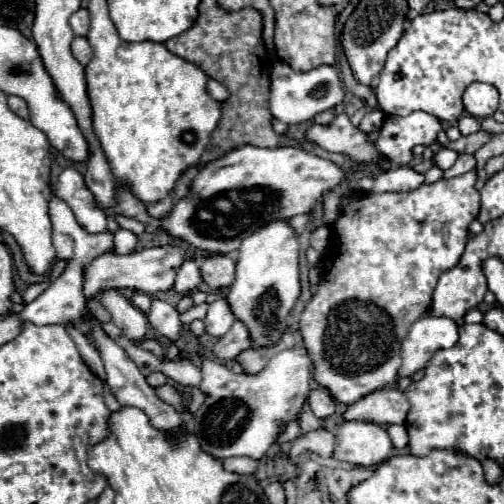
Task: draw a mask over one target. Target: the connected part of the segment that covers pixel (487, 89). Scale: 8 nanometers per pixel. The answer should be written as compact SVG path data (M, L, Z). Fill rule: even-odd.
M471 83L463 93L463 105L473 117L485 119L497 111L499 93L489 83Z

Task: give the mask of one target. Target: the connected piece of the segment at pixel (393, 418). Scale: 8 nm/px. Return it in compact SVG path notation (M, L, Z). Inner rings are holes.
M379 389L353 403L343 419L347 421L371 421L377 425L403 423L409 411L409 403L401 391Z

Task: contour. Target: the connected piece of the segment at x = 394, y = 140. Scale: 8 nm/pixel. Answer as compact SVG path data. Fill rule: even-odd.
M415 111L407 117L385 119L379 139L375 141L379 153L387 155L393 163L407 165L415 145L431 145L437 139L441 121L429 113Z

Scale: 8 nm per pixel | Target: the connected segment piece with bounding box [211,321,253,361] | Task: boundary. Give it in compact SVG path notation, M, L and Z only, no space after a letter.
M235 321L233 327L229 329L229 333L225 333L225 337L215 341L215 345L211 347L211 353L219 361L233 361L241 351L245 351L249 347L253 347L253 345L251 345L247 327L241 321Z

